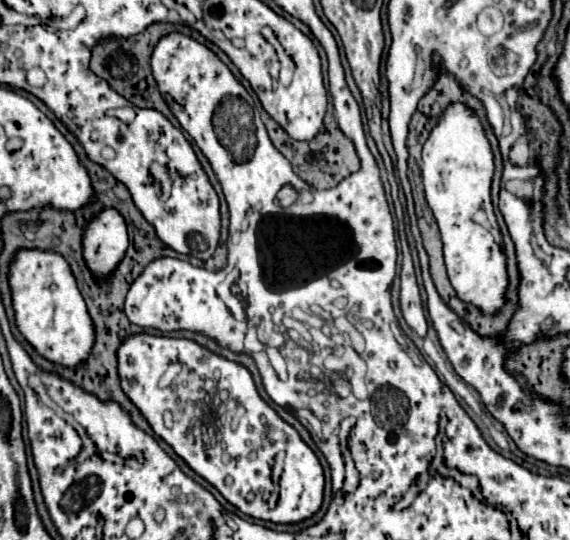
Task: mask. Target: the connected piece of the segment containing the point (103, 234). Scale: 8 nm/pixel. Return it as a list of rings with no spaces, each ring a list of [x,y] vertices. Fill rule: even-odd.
[[[112,207],[102,209],[84,225],[84,263],[94,279],[96,275],[112,275],[128,245],[124,217]]]

